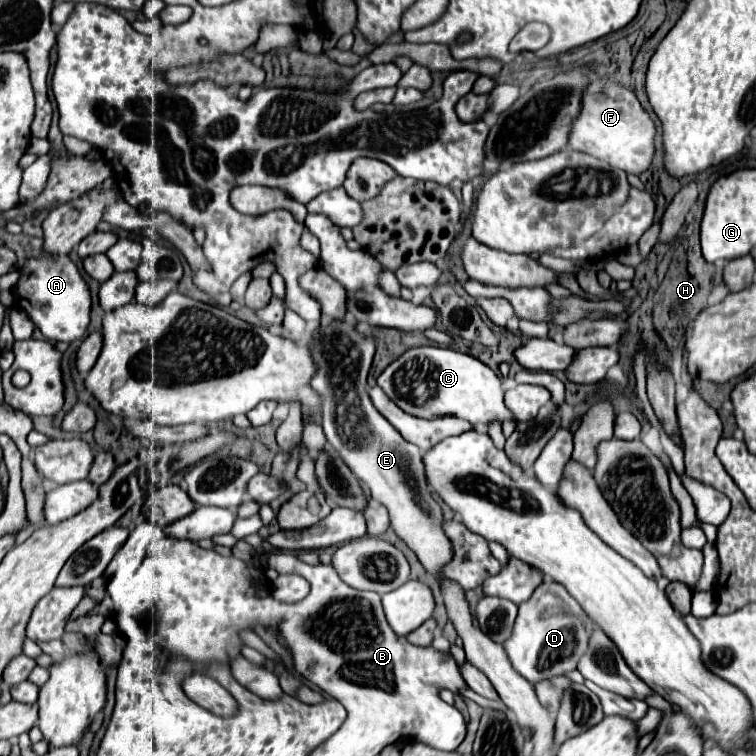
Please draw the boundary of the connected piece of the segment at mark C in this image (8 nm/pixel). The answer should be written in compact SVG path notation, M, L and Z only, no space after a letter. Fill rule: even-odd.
M415 347L405 351L399 359L395 359L377 379L377 385L389 395L389 399L401 407L405 413L413 415L413 417L421 417L421 419L437 419L437 417L459 417L469 421L473 427L487 427L489 423L503 423L503 421L515 421L515 415L511 413L511 409L507 409L505 401L503 401L503 387L501 387L501 379L479 359L467 355L467 353L459 353L453 349L443 349L443 347Z

